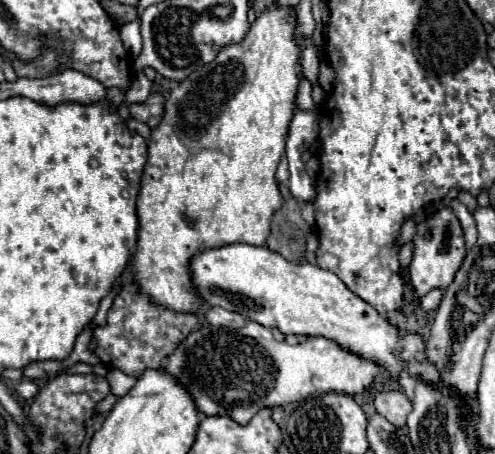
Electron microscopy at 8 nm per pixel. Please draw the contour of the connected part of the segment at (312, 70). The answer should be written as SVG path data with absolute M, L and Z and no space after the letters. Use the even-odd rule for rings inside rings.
M308 48L302 54L302 72L310 82L318 82L318 54L316 54L316 50ZM310 52L314 52L314 54L310 54Z

